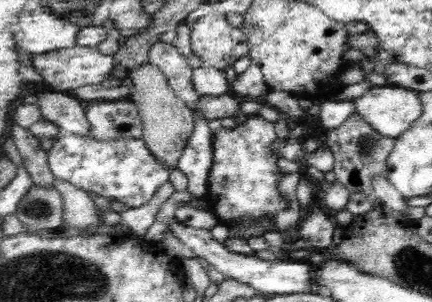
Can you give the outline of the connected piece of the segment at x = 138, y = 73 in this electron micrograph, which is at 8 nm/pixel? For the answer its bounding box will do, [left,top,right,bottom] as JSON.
[129,64,196,168]

